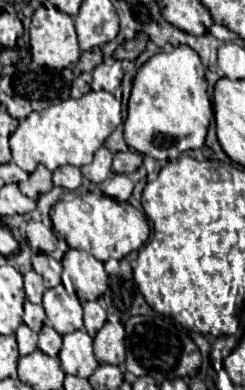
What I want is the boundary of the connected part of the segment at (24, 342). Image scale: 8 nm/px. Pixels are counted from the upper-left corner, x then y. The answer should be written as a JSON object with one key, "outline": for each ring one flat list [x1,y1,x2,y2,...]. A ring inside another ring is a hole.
{"outline":[[20,324,20,328,16,330,16,338,18,338,18,350,22,356,30,354,36,350,36,344,38,344,38,336,24,324]]}

